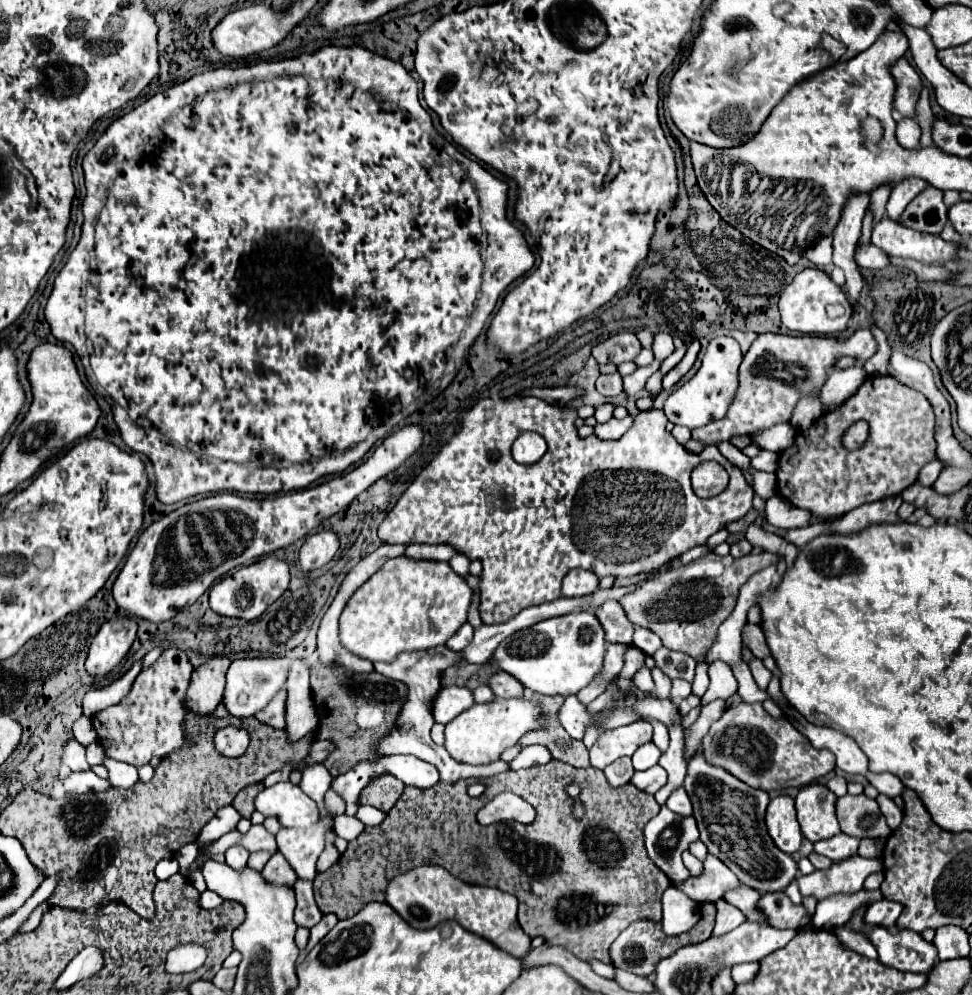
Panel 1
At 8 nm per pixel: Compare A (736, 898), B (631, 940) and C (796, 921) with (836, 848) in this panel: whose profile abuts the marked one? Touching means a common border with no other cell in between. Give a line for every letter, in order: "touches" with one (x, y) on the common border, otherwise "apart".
A: apart
B: apart
C: apart

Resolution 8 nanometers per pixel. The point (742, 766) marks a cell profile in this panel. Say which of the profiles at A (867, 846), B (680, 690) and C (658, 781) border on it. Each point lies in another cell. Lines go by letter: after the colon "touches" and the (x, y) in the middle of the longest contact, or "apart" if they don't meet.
A: apart
B: apart
C: apart

